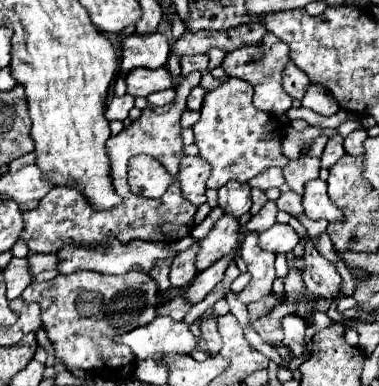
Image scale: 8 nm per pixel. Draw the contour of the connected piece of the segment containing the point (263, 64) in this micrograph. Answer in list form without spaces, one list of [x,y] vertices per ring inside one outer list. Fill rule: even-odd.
[[[265,34],[263,42],[265,42],[265,46],[261,46],[261,48],[243,46],[243,50],[229,52],[223,58],[221,66],[227,76],[241,78],[255,88],[255,108],[275,114],[275,116],[281,116],[291,108],[291,102],[293,102],[293,98],[281,86],[281,74],[285,70],[285,64],[289,62],[289,48],[281,40],[273,38],[273,34]]]

